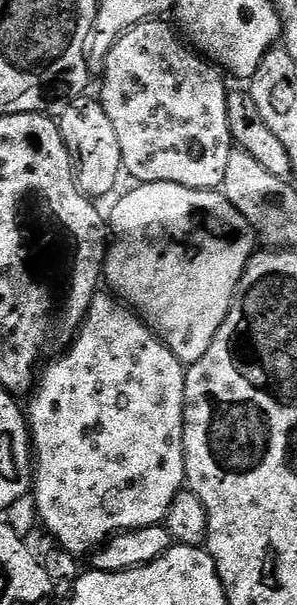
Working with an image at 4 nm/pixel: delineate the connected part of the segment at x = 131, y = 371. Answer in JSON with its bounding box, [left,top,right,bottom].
[26,294,185,556]

